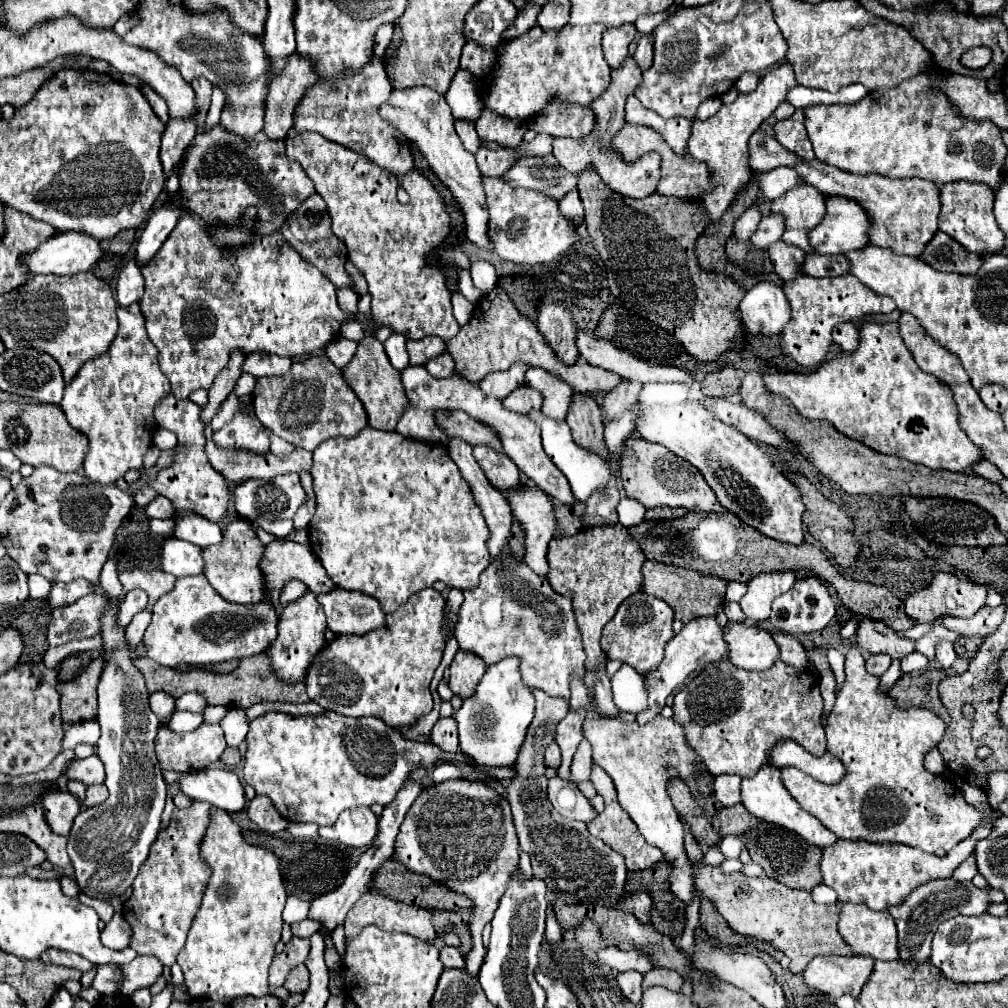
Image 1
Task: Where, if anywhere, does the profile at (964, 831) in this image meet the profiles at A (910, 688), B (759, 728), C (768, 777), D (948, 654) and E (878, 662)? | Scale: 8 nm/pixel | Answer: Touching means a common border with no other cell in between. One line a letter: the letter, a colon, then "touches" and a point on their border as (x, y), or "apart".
A: touches (917, 707)
B: touches (825, 738)
C: touches (803, 808)
D: apart
E: touches (867, 670)

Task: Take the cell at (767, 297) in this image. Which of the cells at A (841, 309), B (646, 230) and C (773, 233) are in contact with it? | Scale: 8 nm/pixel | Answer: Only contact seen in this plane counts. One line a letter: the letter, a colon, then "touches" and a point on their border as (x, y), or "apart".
A: touches (790, 309)
B: touches (740, 311)
C: apart

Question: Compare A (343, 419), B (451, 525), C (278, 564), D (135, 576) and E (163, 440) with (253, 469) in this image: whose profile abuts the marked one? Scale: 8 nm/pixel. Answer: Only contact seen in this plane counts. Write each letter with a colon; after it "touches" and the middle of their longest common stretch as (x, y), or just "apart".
A: touches (304, 449)
B: touches (312, 461)
C: apart
D: apart
E: apart

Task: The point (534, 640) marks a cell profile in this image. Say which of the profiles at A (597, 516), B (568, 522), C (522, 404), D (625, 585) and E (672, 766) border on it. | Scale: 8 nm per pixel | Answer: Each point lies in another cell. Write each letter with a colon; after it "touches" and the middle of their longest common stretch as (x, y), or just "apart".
A: apart
B: apart
C: apart
D: touches (574, 616)
E: touches (570, 682)

